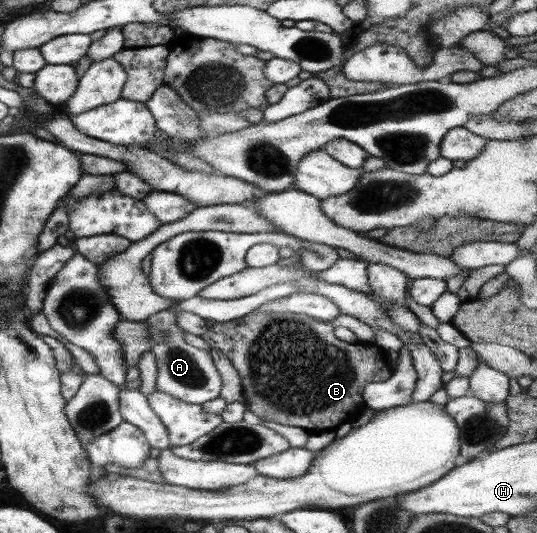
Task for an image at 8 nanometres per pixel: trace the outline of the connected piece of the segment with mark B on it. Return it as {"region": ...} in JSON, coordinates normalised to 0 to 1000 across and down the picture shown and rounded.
{"region":[[[469,583],[428,604],[384,598],[384,615],[384,625],[374,632],[395,649],[395,655],[421,666],[447,704],[460,769],[486,786],[527,799],[555,799],[574,807],[622,803],[644,792],[648,780],[659,780],[678,765],[674,743],[682,722],[723,713],[734,696],[721,687],[719,664],[708,651],[674,642],[648,645],[626,634],[618,606],[588,600],[570,589],[540,583]]]}

